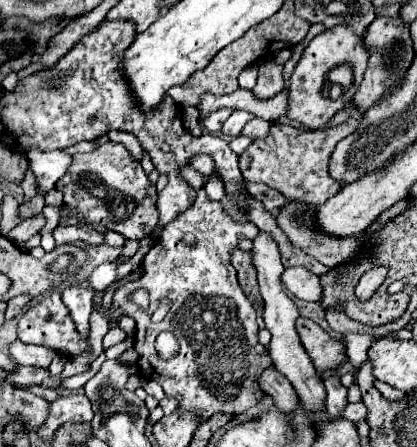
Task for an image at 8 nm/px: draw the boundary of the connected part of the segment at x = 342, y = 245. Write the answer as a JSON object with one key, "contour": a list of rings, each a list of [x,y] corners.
{"contour":[[[293,200],[279,208],[279,214],[275,216],[275,220],[277,220],[279,228],[285,232],[285,236],[291,240],[293,246],[301,248],[303,252],[307,252],[309,256],[313,256],[315,260],[325,264],[327,268],[333,268],[345,260],[351,260],[357,254],[357,250],[361,248],[361,242],[353,236],[335,240],[335,236],[327,236],[327,232],[319,232],[319,224],[315,224],[315,210],[317,208],[311,208],[311,204],[295,204],[295,200]]]}

